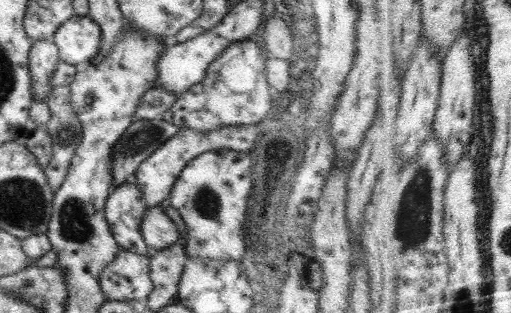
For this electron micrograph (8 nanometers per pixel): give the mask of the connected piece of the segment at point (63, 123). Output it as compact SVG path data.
M56 85L47 100L51 119L44 125L53 144L53 155L45 172L50 188L56 192L64 182L69 164L81 141L81 122L73 113L69 85Z

